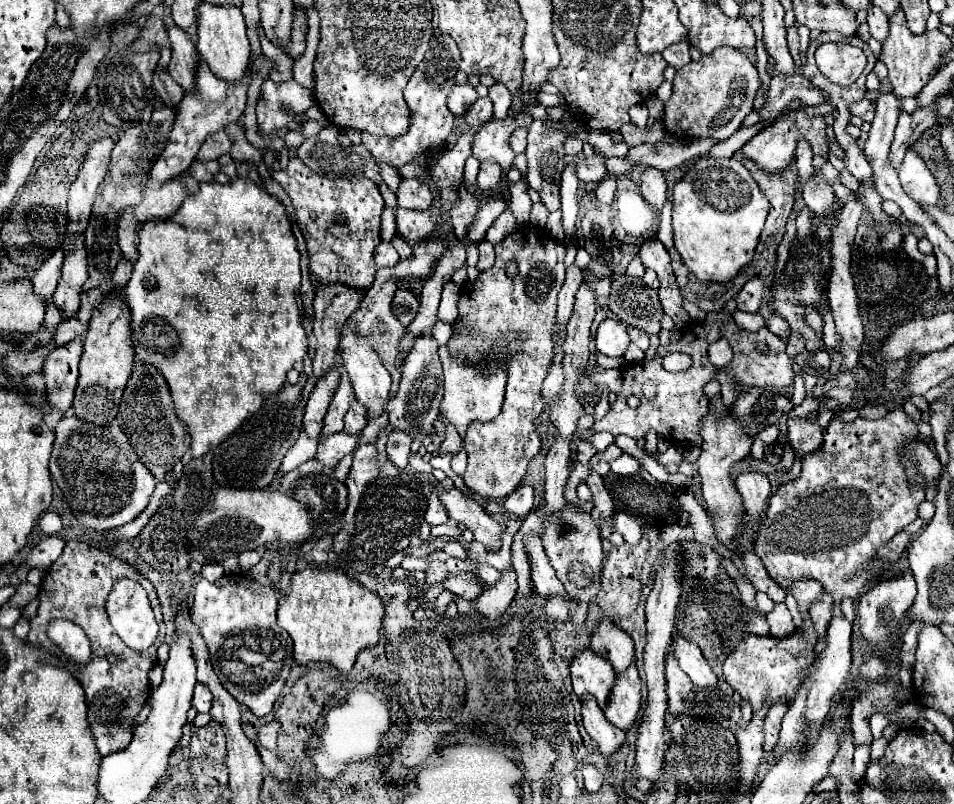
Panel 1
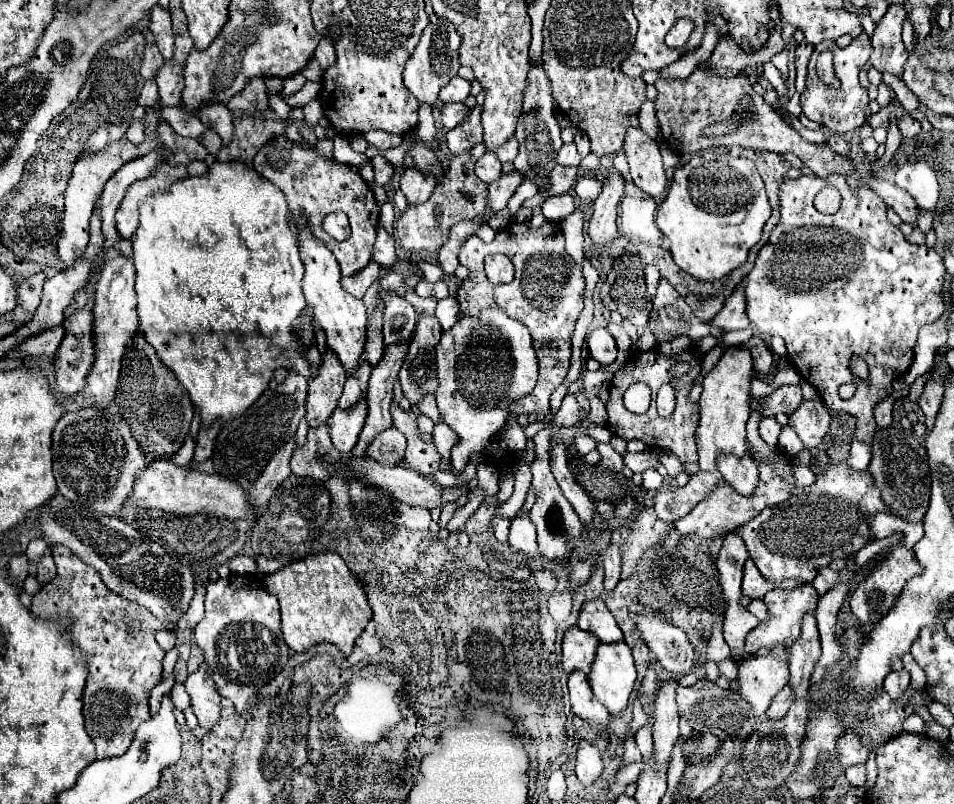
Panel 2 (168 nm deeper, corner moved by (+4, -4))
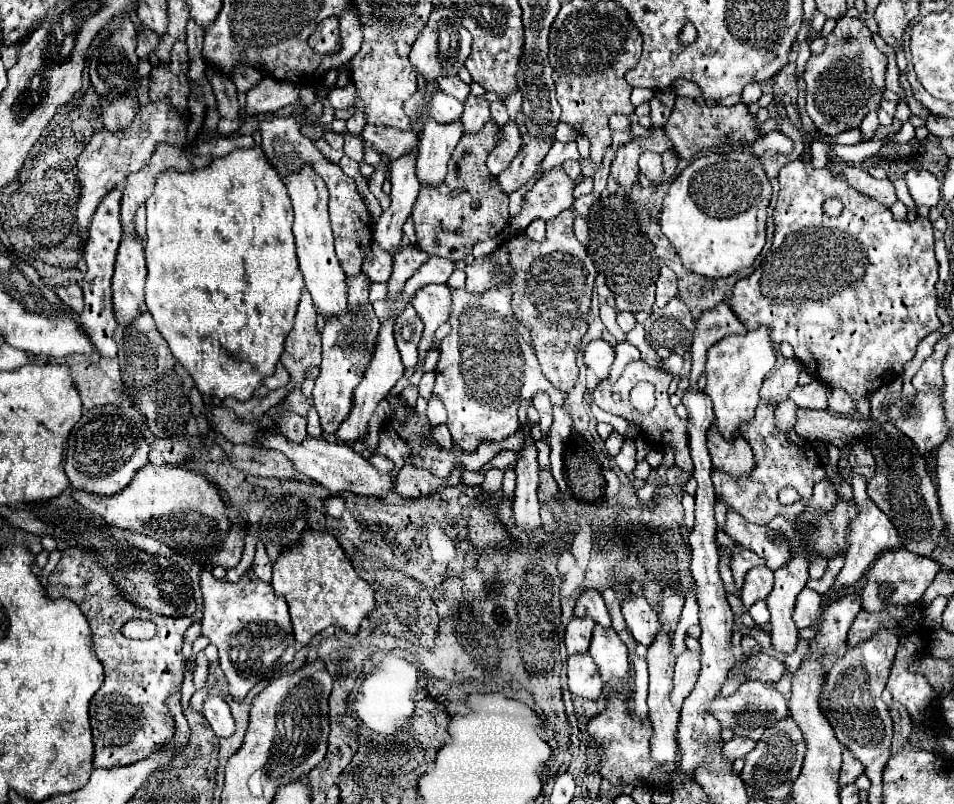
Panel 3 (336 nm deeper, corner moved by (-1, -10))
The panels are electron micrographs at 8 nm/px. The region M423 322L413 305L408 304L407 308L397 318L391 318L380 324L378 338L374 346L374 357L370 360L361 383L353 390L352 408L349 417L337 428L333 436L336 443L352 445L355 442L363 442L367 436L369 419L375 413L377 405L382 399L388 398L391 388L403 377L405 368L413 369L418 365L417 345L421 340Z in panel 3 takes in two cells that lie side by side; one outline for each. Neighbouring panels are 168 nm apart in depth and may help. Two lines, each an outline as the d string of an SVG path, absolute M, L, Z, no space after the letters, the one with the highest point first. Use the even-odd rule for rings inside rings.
M408 304L401 315L394 318L394 339L399 350L403 366L413 369L418 365L417 345L421 340L423 322L413 305Z
M391 318L380 324L378 331L378 338L374 346L374 357L370 360L361 383L358 383L357 387L353 390L352 396L352 408L350 408L349 417L345 419L341 426L337 428L333 436L333 440L336 443L342 443L343 445L352 445L355 442L363 442L367 436L369 427L369 419L371 415L375 413L377 405L382 399L388 398L391 388L395 386L395 383L403 377L405 366L401 360L399 350L394 339L394 318Z

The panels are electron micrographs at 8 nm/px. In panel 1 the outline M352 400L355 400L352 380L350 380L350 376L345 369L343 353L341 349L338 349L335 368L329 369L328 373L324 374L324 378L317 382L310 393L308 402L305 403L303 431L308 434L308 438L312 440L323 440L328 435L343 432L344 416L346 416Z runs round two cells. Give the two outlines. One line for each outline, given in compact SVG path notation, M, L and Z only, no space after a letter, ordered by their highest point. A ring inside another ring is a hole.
M341 349L337 350L335 369L340 372L340 382L324 416L324 428L322 429L320 440L325 439L328 435L343 432L344 416L346 416L351 401L355 400L352 380L350 380L350 376L345 369Z
M335 368L329 369L324 378L317 382L305 403L303 415L303 431L312 440L320 440L324 428L324 416L328 410L336 388L340 382L340 372Z

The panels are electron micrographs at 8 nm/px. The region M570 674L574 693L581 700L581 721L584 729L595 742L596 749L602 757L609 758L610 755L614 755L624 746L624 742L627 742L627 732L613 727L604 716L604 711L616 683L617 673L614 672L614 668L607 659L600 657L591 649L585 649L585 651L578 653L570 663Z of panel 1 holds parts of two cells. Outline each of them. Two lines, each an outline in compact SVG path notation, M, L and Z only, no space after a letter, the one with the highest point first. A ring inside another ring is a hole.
M585 649L570 663L571 683L574 693L580 700L591 695L598 702L600 709L606 709L616 675L607 659L600 657L591 649Z
M591 695L581 700L581 718L585 731L595 742L596 749L602 757L614 755L627 742L627 732L613 727L604 716L598 702Z

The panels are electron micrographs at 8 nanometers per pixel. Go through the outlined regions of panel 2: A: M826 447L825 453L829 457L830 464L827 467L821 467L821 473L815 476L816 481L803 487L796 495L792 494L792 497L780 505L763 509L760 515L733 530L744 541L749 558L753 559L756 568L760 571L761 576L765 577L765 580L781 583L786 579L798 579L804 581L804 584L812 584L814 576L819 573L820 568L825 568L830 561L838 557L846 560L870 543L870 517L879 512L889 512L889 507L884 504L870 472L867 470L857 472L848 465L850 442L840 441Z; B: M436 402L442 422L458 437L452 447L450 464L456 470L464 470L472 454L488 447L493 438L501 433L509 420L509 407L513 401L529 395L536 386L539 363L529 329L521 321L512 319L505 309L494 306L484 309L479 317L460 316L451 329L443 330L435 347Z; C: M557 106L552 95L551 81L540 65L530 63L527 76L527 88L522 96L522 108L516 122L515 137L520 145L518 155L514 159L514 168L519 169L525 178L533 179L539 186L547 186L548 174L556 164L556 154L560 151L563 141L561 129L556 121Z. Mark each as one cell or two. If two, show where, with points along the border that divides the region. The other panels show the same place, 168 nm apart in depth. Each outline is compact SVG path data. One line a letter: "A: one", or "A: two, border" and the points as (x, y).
A: one
B: one
C: one

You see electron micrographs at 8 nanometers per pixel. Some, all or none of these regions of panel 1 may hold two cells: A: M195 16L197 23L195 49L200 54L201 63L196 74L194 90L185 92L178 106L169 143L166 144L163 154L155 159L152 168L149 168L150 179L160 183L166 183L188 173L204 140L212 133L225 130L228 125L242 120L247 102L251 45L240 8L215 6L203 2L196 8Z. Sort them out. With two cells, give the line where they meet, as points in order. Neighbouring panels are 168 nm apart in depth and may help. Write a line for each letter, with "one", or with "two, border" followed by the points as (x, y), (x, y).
A: two, border (201, 60), (216, 76), (228, 82), (233, 82), (247, 75)

